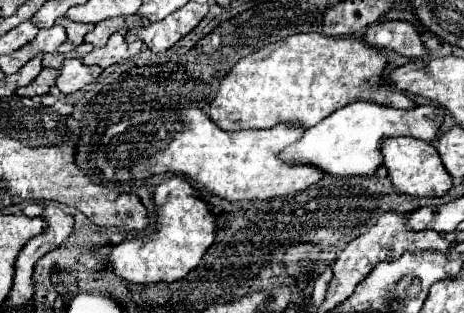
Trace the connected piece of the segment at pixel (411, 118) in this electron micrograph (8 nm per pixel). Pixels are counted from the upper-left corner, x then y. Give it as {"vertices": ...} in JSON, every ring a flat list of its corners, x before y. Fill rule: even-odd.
{"vertices":[[355,101,339,111,325,117,315,127,309,127,305,135,289,145,281,153,283,161,289,163,311,163,321,171,333,177,349,177,349,175,373,175,377,167,383,163,381,145,389,137,415,137,429,143,435,143,439,137,439,129,443,125,445,111,441,107,423,105,409,111,377,105,371,101]]}

